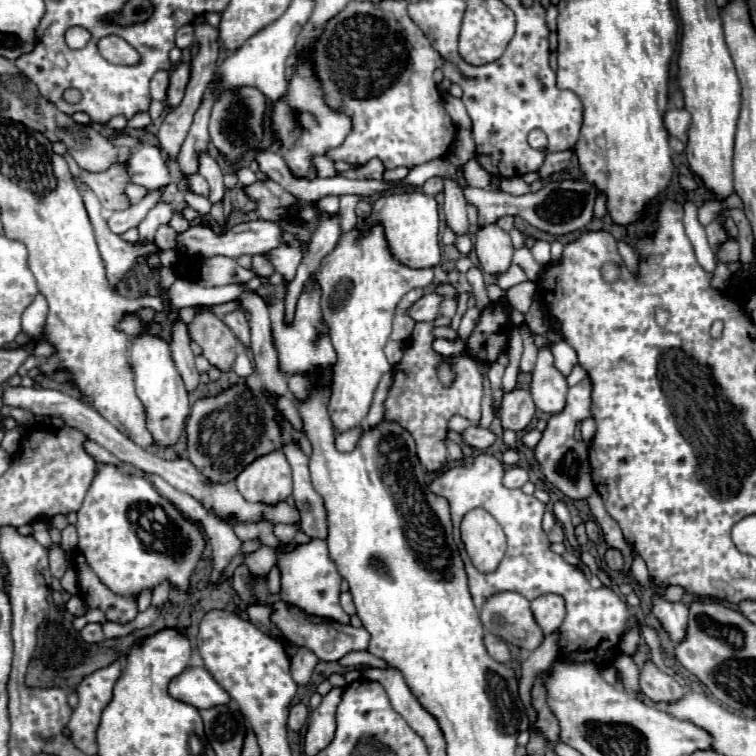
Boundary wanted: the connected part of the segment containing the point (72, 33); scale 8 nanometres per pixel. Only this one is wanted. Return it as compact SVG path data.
M74 27L74 29L66 31L66 43L68 43L72 49L84 47L86 41L88 41L88 33L86 33L84 29L80 29L80 27Z

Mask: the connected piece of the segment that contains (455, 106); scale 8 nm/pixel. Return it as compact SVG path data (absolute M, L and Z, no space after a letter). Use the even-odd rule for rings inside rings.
M444 95L444 105L446 105L446 111L448 111L448 115L452 117L452 121L456 123L458 129L470 129L472 127L472 121L466 113L466 107L460 99L456 99L452 95Z

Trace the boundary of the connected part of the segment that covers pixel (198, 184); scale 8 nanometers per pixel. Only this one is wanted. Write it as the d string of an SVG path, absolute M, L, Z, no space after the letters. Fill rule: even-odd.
M194 173L194 175L182 175L182 179L178 181L178 191L180 193L192 191L192 193L198 193L198 195L208 197L208 183L198 173Z

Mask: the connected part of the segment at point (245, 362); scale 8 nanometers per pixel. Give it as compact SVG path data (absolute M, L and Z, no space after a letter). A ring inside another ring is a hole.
M240 353L240 355L236 357L236 363L234 363L232 369L234 369L234 373L240 375L240 377L250 377L250 375L252 375L252 363L250 363L248 355L246 355L246 353Z

